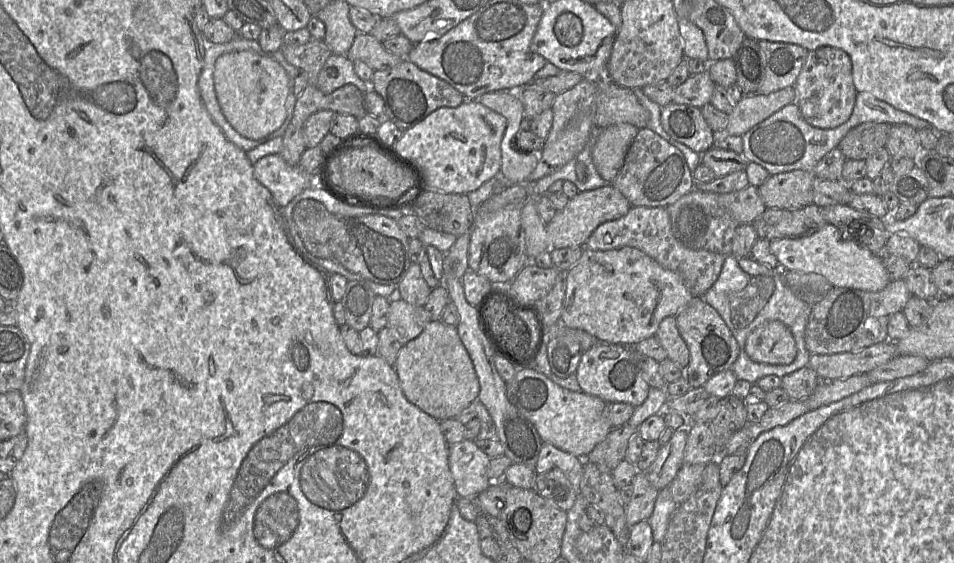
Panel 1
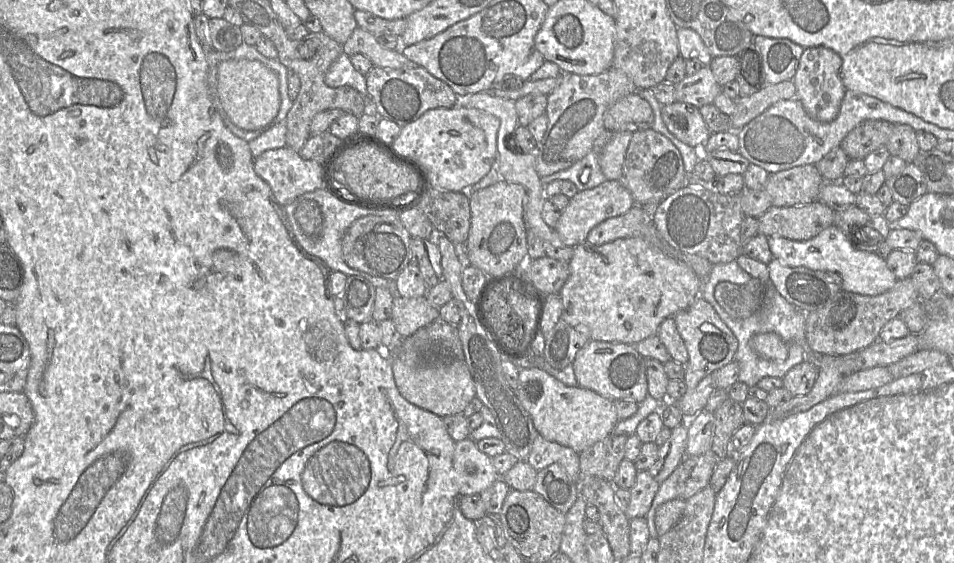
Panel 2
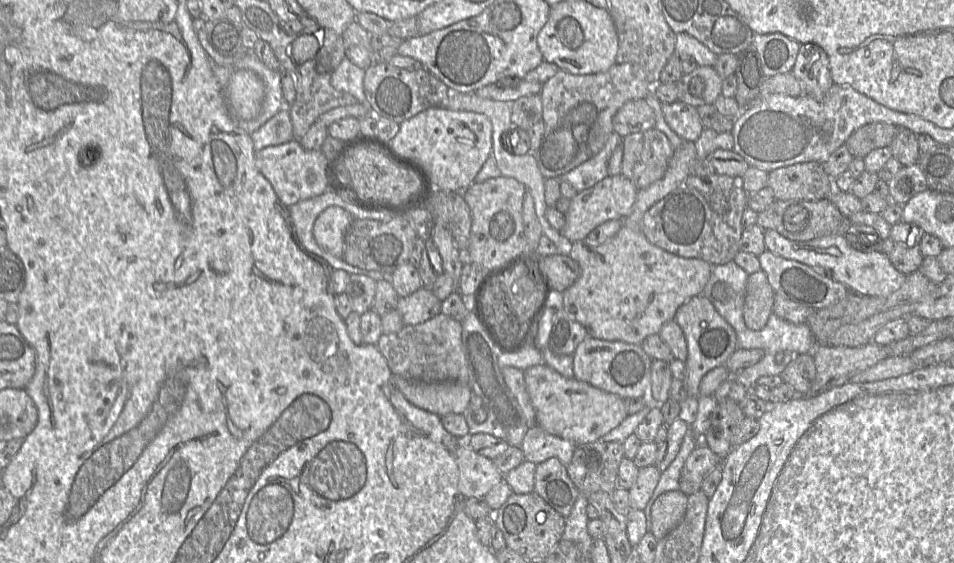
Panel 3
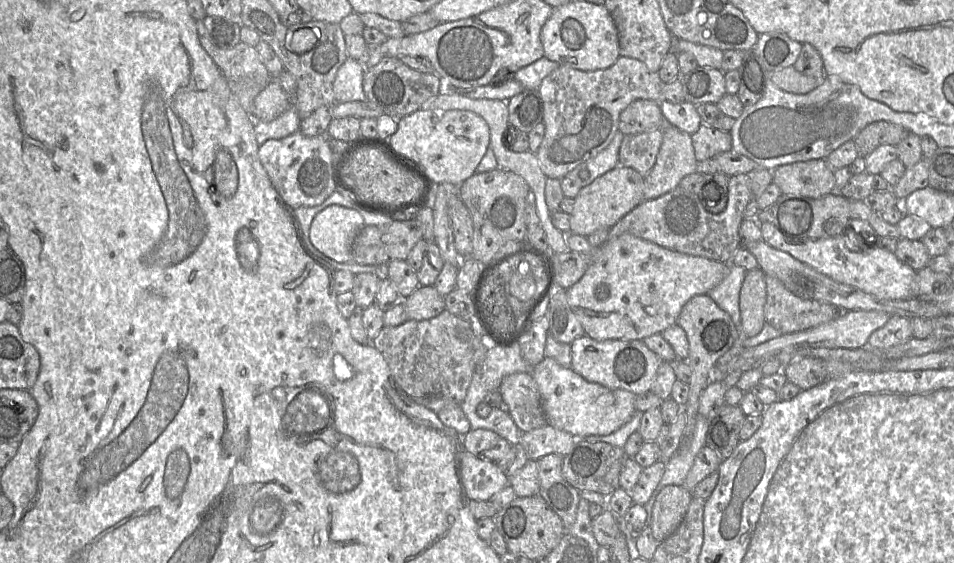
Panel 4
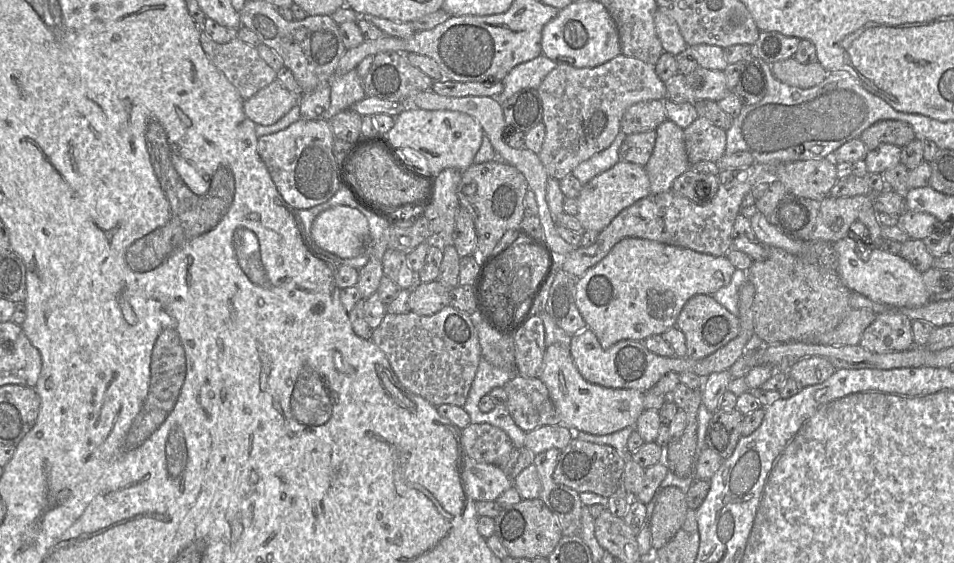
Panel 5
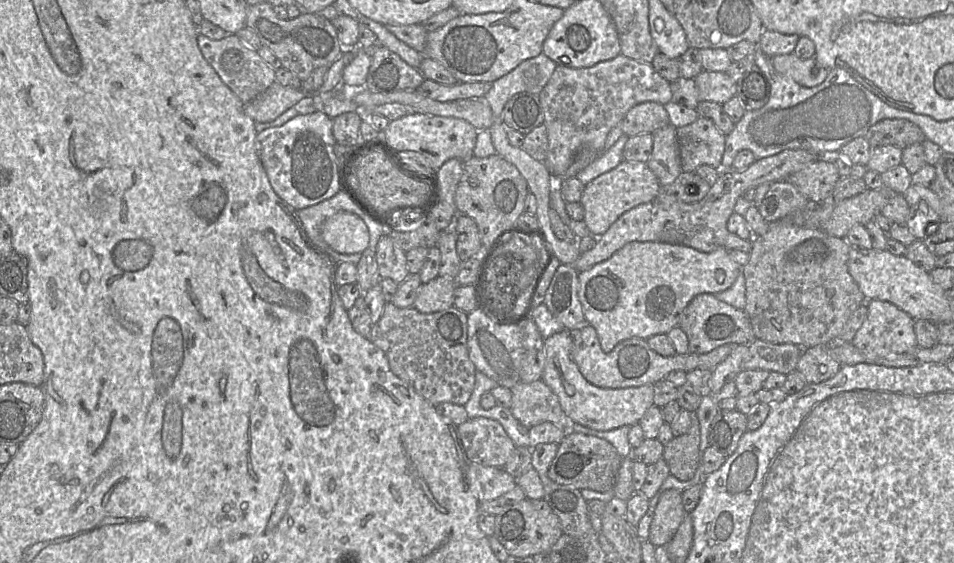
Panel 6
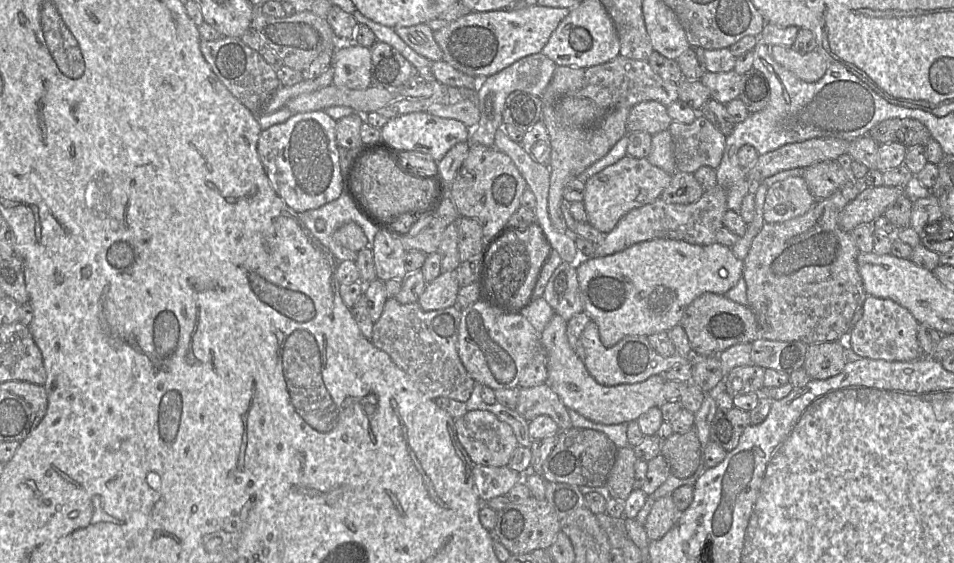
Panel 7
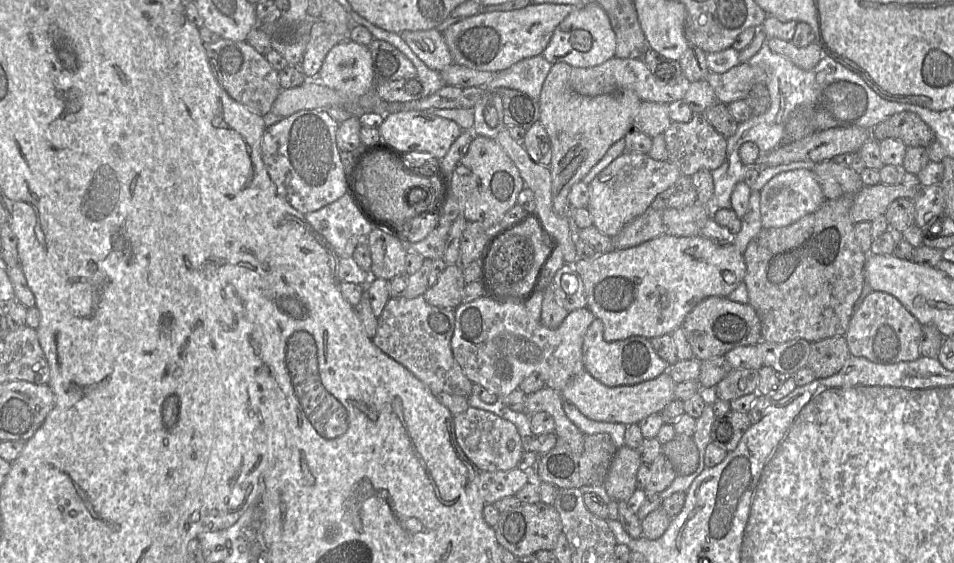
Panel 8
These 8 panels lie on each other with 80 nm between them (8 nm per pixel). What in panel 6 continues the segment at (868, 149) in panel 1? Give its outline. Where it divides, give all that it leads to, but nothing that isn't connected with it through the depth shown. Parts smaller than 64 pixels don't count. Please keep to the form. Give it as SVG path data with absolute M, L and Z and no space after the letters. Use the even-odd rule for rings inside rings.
M904 118L883 119L872 125L864 135L872 148L894 145L901 149L922 143L925 135L921 128Z

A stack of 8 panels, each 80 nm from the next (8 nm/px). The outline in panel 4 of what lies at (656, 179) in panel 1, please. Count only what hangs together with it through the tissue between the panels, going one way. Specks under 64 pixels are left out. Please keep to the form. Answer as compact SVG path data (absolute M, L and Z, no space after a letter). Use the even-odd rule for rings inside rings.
M662 129L624 135L619 149L619 165L632 168L645 177L656 162L662 139Z

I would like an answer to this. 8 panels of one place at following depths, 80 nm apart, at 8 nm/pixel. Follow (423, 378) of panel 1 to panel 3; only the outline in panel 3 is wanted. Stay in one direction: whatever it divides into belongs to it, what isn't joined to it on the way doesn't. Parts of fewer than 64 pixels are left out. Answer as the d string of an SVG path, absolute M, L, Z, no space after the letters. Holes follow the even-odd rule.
M393 375L396 387L416 407L438 416L463 414L469 405L471 388L457 382L425 383Z

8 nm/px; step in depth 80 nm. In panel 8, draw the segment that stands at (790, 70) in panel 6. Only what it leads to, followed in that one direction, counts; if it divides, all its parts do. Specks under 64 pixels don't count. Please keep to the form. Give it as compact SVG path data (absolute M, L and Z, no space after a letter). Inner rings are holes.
M771 38L767 39L767 45L771 51L785 57L804 70L814 68L825 55L822 48L816 42L805 47L797 47L791 41Z

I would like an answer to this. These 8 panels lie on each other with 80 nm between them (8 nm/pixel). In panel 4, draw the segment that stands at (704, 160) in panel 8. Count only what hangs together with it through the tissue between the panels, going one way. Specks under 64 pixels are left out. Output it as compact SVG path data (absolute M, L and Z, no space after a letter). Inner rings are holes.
M703 123L691 135L691 139L698 162L714 158L717 154L732 149L732 137L729 131L721 131Z

